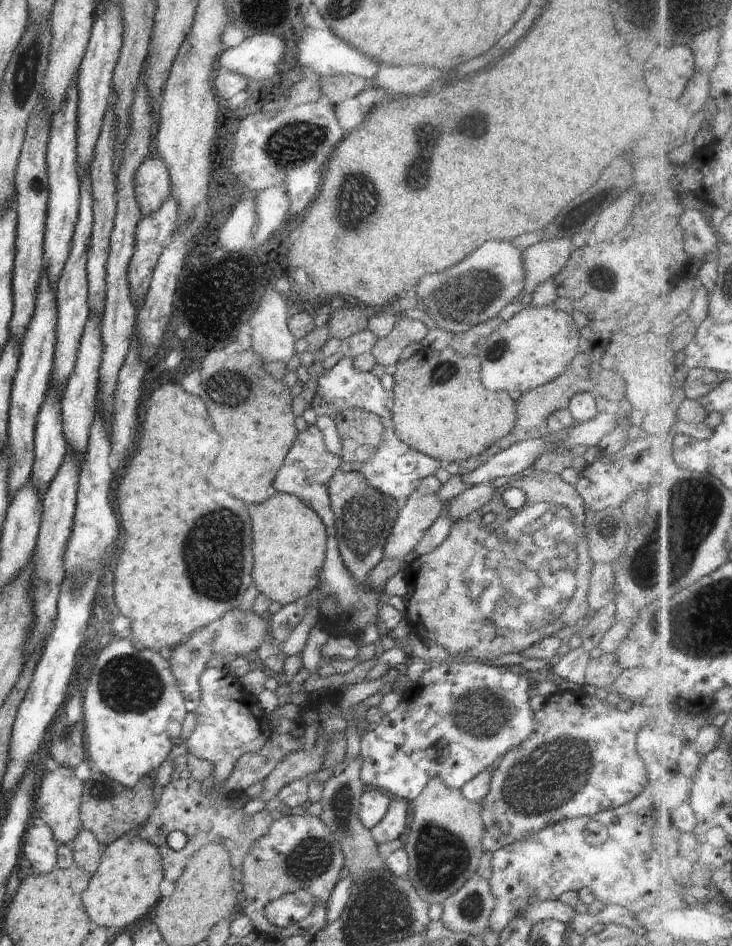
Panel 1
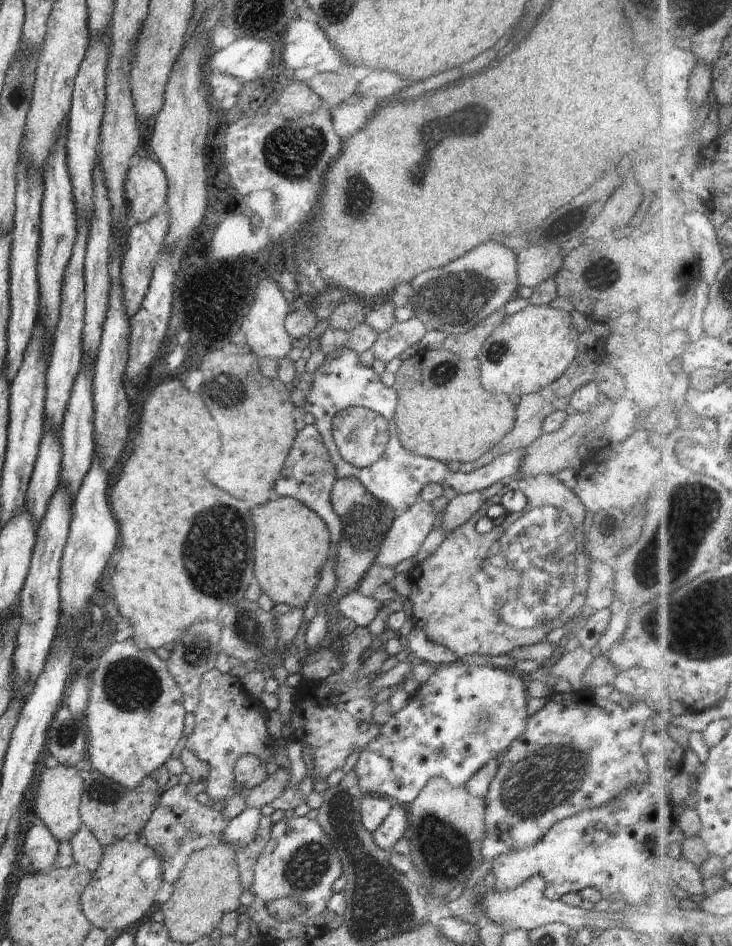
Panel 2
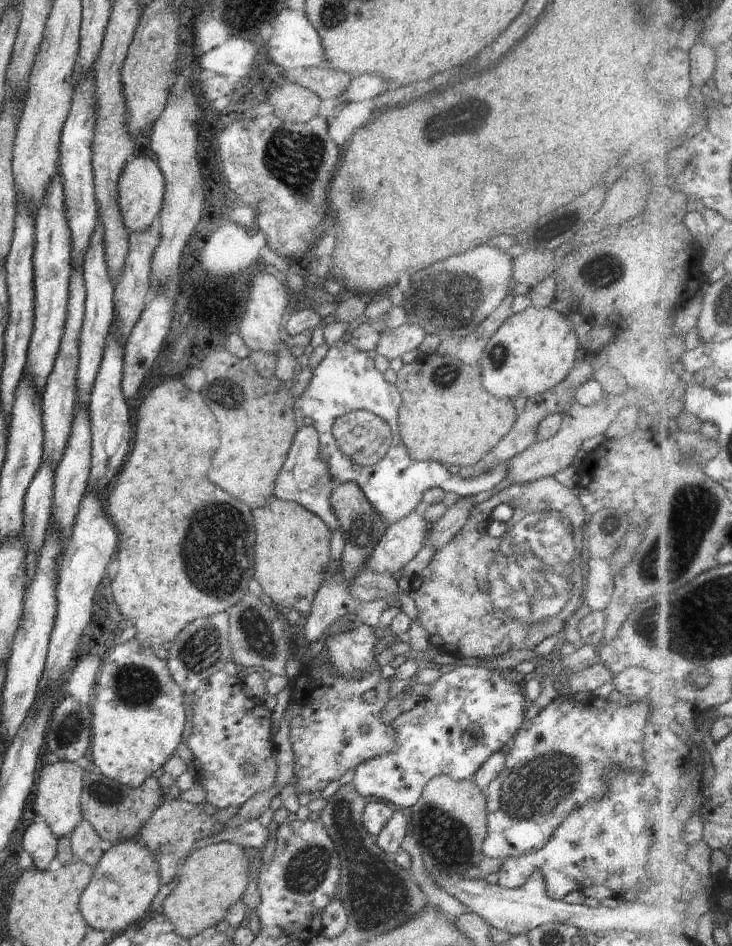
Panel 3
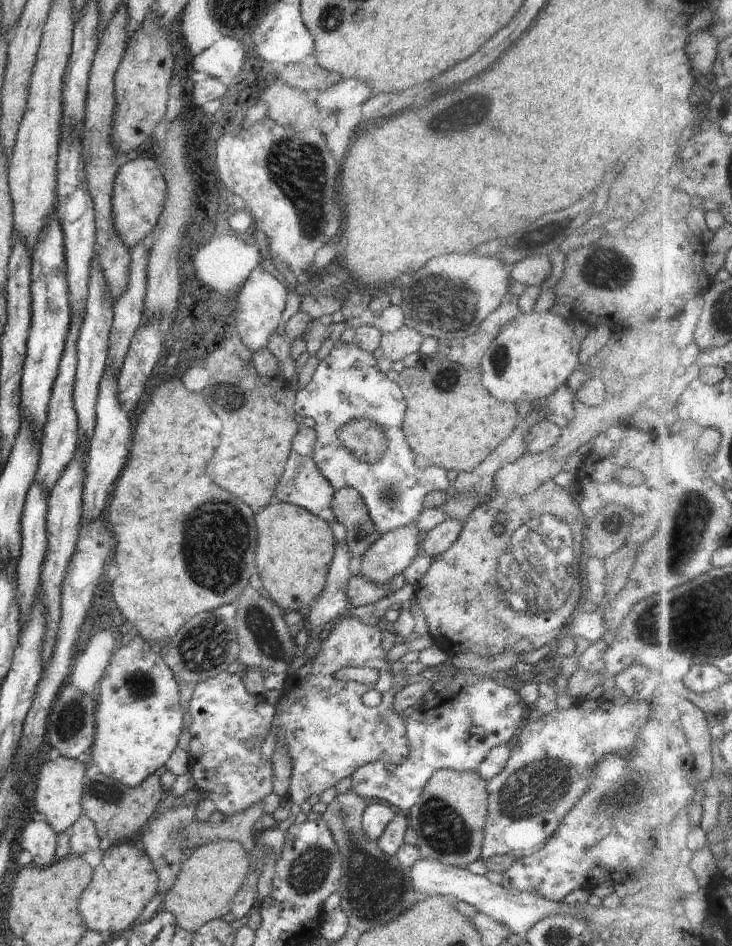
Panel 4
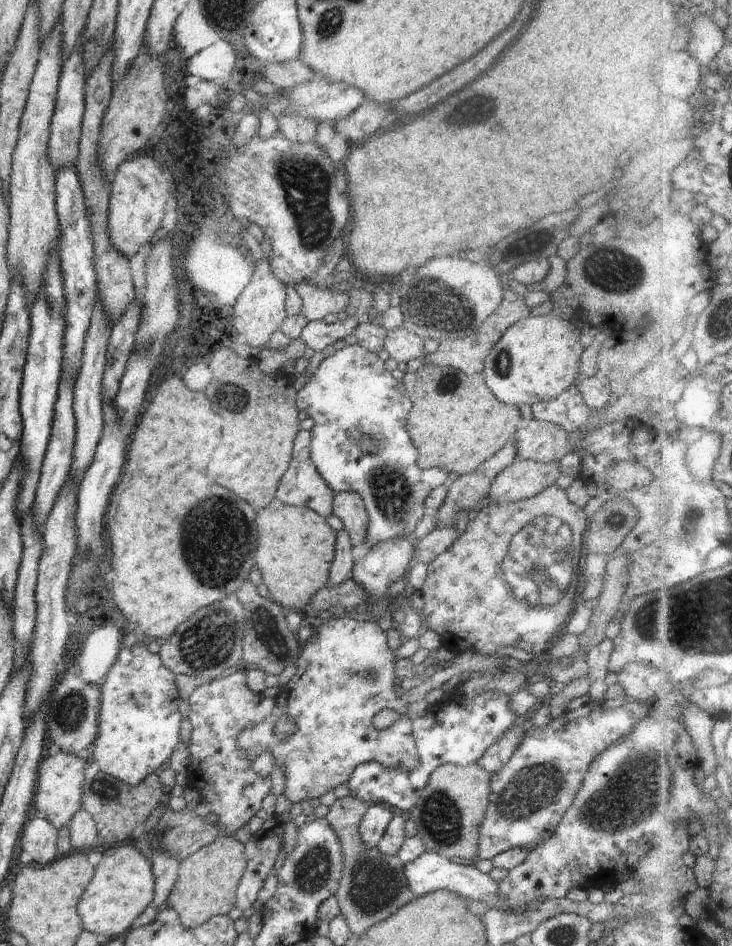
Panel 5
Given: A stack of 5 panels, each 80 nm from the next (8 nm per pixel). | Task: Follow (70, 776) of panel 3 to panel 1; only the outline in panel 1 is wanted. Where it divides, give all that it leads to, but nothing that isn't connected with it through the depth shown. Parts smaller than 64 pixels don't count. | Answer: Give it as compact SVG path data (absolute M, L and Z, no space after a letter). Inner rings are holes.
M58 767L53 772L46 772L40 780L38 794L36 794L36 810L34 819L40 820L49 827L54 839L60 845L71 845L76 836L84 830L80 821L80 806L82 802L84 784L72 769Z

